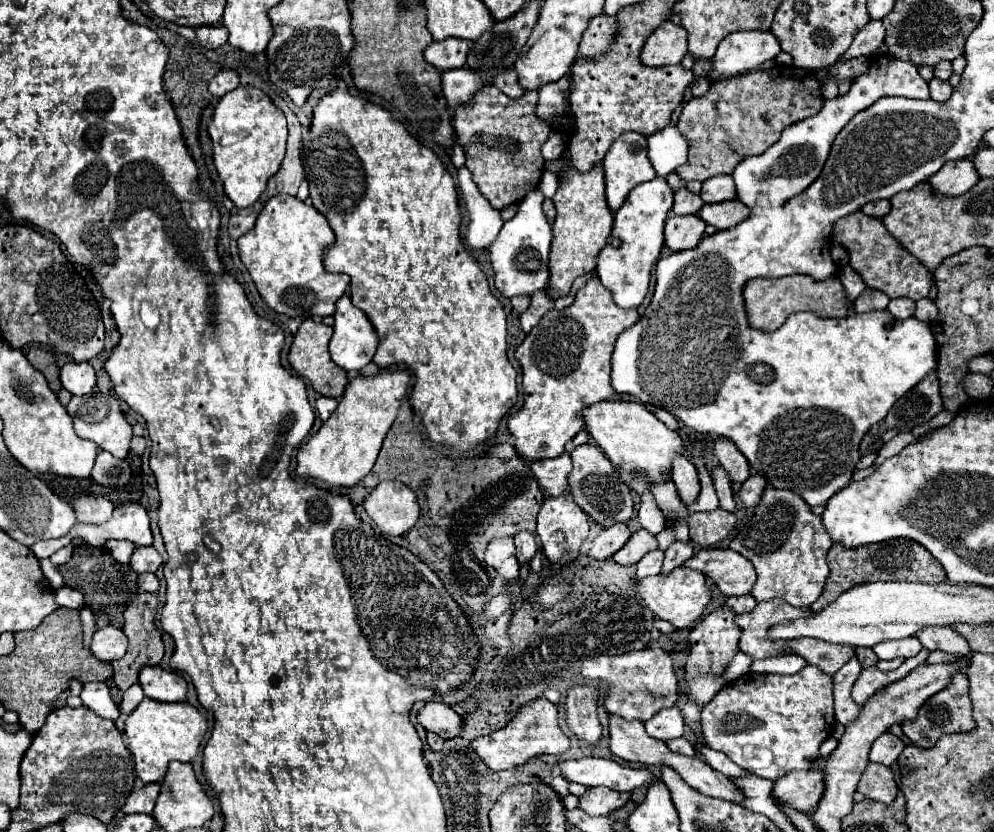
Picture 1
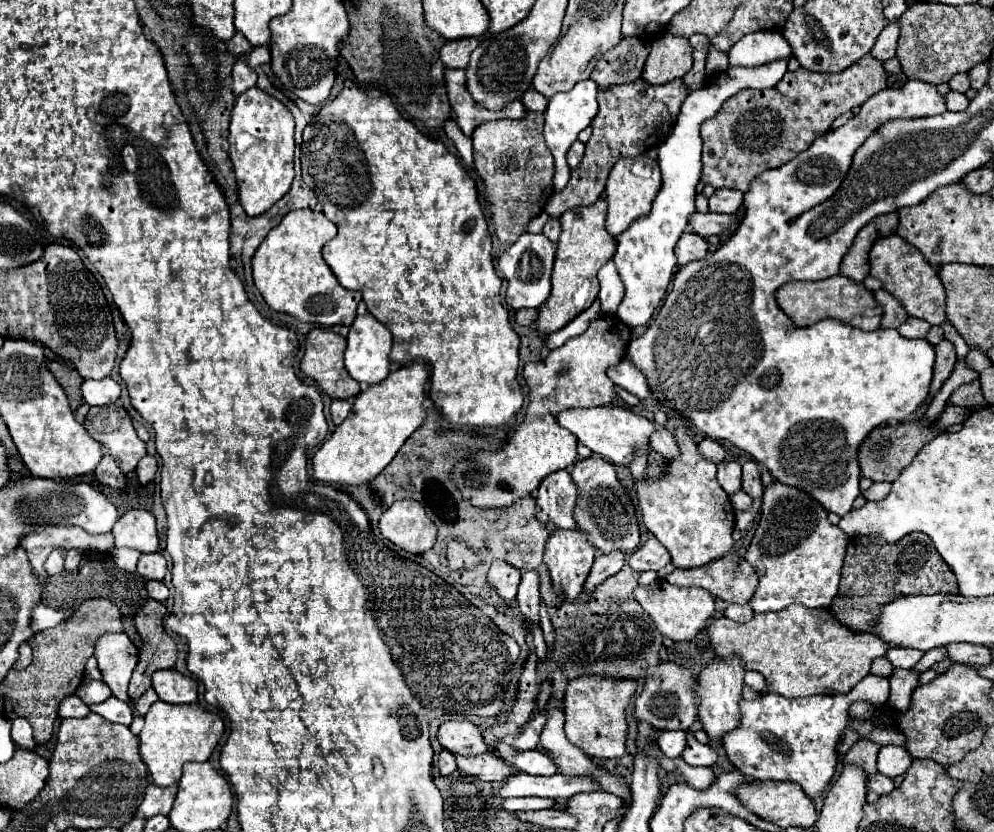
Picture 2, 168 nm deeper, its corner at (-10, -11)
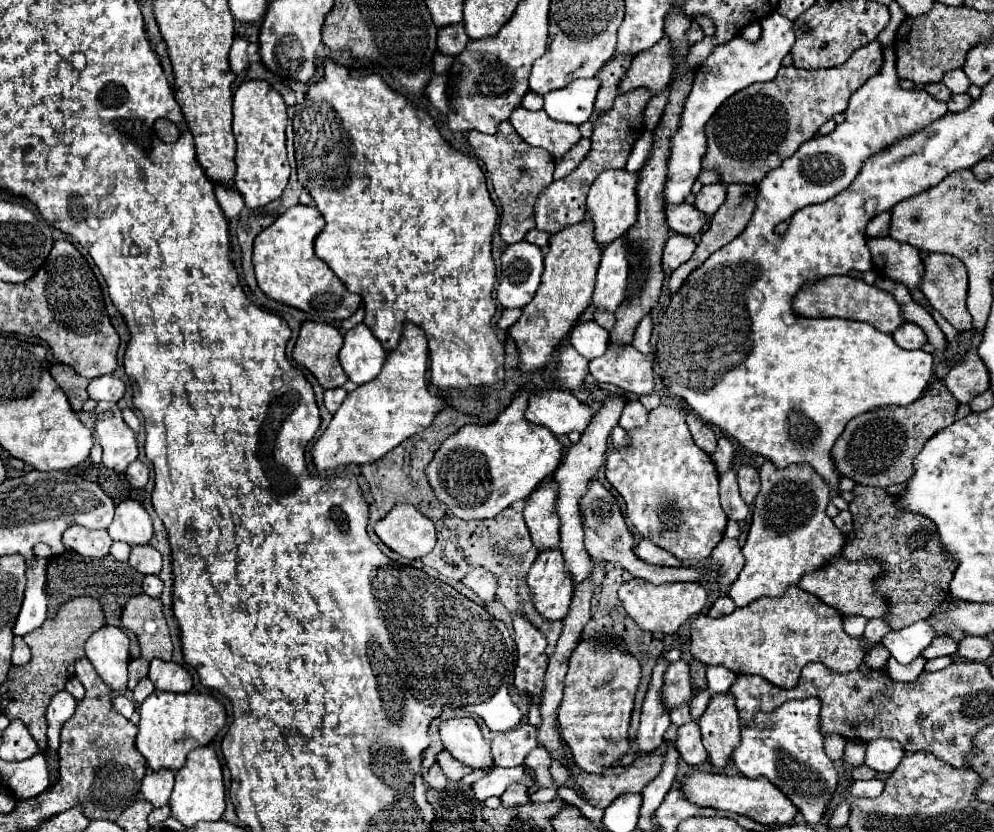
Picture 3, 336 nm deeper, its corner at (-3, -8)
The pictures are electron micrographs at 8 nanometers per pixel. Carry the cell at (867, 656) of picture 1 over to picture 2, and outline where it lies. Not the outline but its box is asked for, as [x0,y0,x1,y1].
[870,656,892,678]

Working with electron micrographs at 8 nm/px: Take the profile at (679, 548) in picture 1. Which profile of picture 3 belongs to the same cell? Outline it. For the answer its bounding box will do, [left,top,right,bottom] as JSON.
[605,405,727,563]

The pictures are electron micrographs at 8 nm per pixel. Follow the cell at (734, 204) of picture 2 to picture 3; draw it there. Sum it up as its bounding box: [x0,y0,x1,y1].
[695,183,727,215]

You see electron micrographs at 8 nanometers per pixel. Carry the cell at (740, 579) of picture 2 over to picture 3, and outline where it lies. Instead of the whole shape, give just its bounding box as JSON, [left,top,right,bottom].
[581,479,699,585]

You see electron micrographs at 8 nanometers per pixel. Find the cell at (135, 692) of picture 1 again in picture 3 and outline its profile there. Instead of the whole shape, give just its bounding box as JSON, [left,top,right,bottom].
[133,677,155,705]

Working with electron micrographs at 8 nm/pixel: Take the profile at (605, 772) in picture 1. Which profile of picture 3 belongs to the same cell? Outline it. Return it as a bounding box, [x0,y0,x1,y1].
[473,765,533,801]

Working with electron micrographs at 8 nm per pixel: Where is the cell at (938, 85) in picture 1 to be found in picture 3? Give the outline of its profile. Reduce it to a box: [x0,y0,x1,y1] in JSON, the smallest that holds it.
[947,93,973,113]

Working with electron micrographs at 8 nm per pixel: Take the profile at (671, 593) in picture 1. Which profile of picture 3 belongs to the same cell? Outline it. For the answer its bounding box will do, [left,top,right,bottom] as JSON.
[619,579,707,633]

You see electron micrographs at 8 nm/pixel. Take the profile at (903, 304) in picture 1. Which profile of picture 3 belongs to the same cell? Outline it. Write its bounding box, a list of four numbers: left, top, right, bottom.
[891,323,927,349]

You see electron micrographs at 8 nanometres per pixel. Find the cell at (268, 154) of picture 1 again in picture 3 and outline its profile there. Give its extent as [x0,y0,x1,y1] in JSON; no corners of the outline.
[233,79,289,209]

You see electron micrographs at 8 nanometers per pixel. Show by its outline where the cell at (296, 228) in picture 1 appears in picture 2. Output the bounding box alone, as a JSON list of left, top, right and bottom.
[252,208,362,326]

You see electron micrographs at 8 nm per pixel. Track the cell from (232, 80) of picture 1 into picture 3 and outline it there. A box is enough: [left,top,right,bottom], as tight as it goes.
[229,35,249,75]

